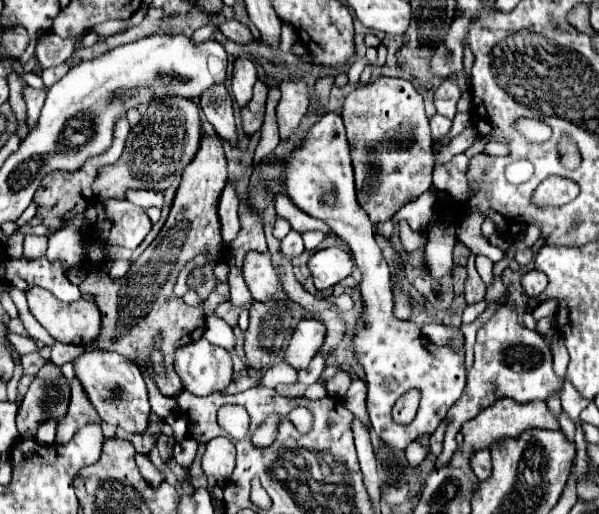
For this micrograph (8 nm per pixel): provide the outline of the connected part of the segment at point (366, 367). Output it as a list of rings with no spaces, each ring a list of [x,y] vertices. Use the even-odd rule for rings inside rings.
[[[327,112],[317,124],[313,124],[301,138],[297,150],[281,162],[285,164],[281,192],[305,214],[327,222],[335,236],[349,244],[355,264],[361,270],[359,290],[363,314],[357,318],[353,330],[353,354],[361,364],[367,382],[367,412],[377,436],[389,446],[405,450],[419,436],[433,434],[451,406],[461,397],[467,380],[465,350],[449,344],[437,346],[421,334],[417,324],[403,324],[393,316],[389,266],[375,242],[373,224],[355,196],[349,142],[339,112]],[[413,388],[421,392],[417,416],[407,426],[397,424],[391,418],[395,400]]]

